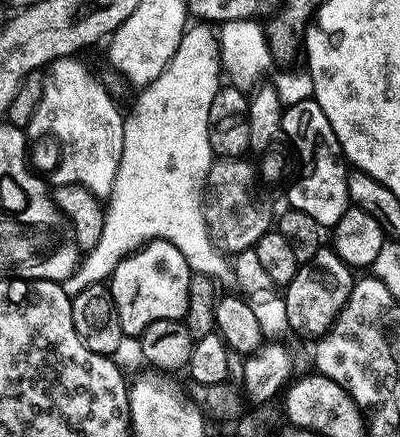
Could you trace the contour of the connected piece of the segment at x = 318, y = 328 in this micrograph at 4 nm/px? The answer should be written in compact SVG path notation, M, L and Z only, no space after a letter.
M331 247L320 248L311 262L301 263L294 276L294 282L290 282L287 288L283 289L289 329L300 336L327 336L350 298L353 283L353 269L344 264L342 258L338 258L338 254Z

